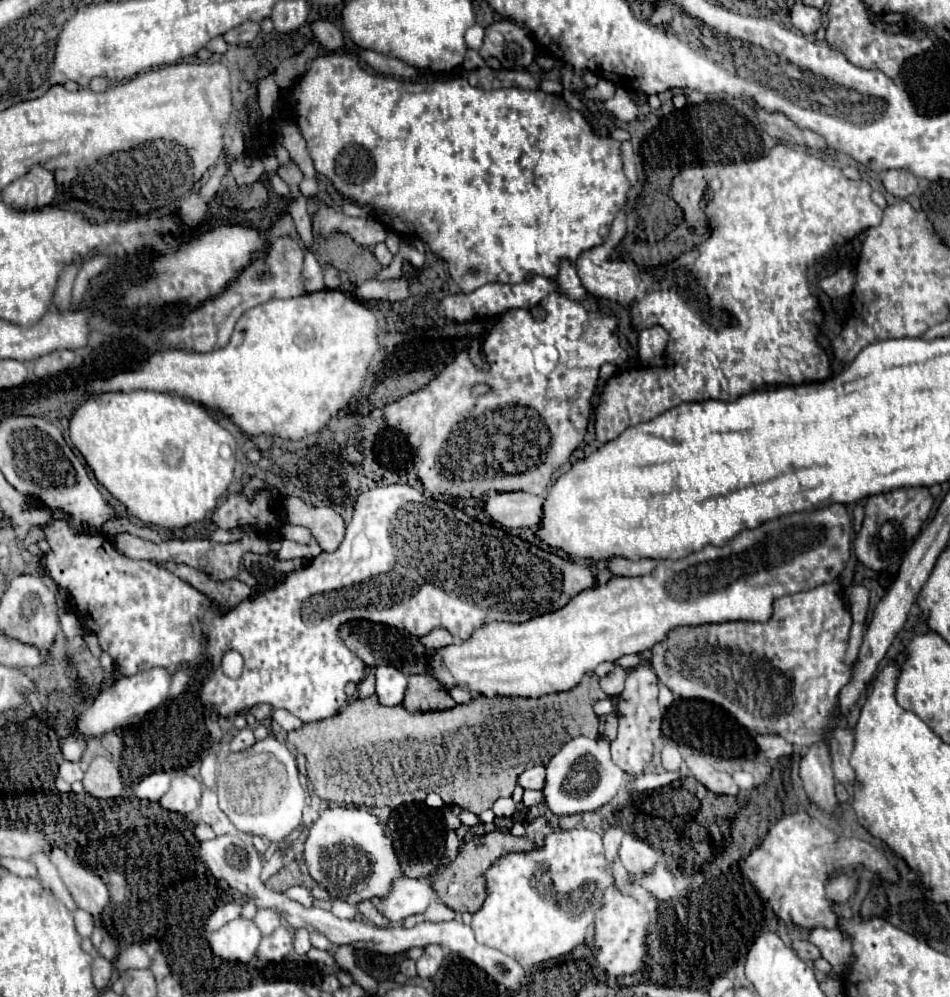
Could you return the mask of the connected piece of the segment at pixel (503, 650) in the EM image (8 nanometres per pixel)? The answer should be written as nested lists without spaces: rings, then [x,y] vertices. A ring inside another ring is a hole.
[[[831,505],[831,507],[825,507],[825,509],[819,509],[819,511],[805,511],[805,513],[793,513],[793,515],[785,515],[785,517],[779,517],[779,519],[773,519],[773,521],[767,521],[763,523],[761,527],[757,529],[749,529],[749,531],[743,531],[739,533],[733,541],[729,541],[725,547],[713,547],[713,545],[707,545],[703,551],[699,553],[691,553],[683,559],[661,559],[657,563],[657,569],[651,573],[651,575],[643,575],[643,577],[613,577],[611,581],[603,583],[603,585],[597,585],[593,589],[587,589],[585,593],[579,593],[577,597],[573,597],[563,609],[557,609],[553,613],[545,613],[545,615],[539,615],[539,617],[533,617],[529,621],[523,621],[523,623],[509,623],[509,621],[493,621],[493,623],[487,623],[483,627],[479,627],[469,639],[461,641],[461,643],[455,643],[455,645],[445,645],[445,647],[437,647],[433,649],[427,657],[425,657],[425,663],[427,663],[427,673],[443,687],[443,689],[453,689],[453,687],[465,687],[471,695],[485,695],[485,697],[543,697],[543,695],[549,695],[549,693],[559,693],[559,691],[569,691],[573,689],[583,675],[591,673],[599,663],[603,661],[615,661],[623,655],[629,655],[629,653],[641,653],[641,651],[649,651],[657,641],[663,641],[665,639],[665,633],[677,625],[703,625],[703,623],[721,623],[721,621],[767,621],[771,617],[771,603],[773,599],[777,597],[783,597],[783,595],[791,595],[791,593],[799,593],[799,591],[809,591],[813,587],[819,587],[823,583],[829,583],[833,579],[837,579],[841,575],[841,571],[845,569],[845,563],[849,561],[849,555],[851,555],[851,517],[847,513],[847,509],[843,505]]]

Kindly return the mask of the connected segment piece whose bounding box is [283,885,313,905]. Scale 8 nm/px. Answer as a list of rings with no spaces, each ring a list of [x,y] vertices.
[[[289,887],[289,889],[285,889],[283,891],[283,895],[285,897],[293,897],[293,899],[303,899],[303,905],[309,905],[311,901],[313,901],[313,897],[311,897],[311,893],[305,889],[305,887]]]

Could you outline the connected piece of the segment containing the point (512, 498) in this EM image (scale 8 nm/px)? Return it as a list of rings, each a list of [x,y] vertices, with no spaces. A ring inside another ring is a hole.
[[[493,493],[483,499],[477,507],[485,511],[493,521],[503,527],[529,527],[535,529],[541,521],[543,497],[531,493]]]

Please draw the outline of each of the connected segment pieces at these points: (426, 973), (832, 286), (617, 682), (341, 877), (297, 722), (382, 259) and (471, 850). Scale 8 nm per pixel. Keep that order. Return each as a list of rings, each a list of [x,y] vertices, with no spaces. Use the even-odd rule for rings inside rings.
[[[427,945],[423,947],[423,955],[417,959],[417,975],[421,979],[429,979],[437,973],[445,959],[445,949],[441,945]]]
[[[843,267],[833,277],[821,279],[819,285],[829,297],[845,297],[855,287],[855,271],[851,267]]]
[[[613,667],[613,671],[605,677],[599,679],[599,687],[609,695],[609,697],[619,697],[621,695],[621,689],[625,685],[625,677],[627,677],[627,671],[623,667]]]
[[[327,807],[319,813],[305,841],[305,861],[311,877],[323,889],[327,889],[333,899],[343,899],[351,905],[357,905],[359,901],[375,895],[383,897],[385,893],[389,893],[393,877],[401,875],[399,861],[393,849],[393,839],[387,835],[385,827],[377,821],[377,817],[357,807]],[[351,855],[353,859],[359,857],[359,863],[367,859],[367,867],[355,873],[355,879],[349,879],[349,871],[353,867]]]
[[[273,709],[271,713],[273,721],[277,721],[285,731],[293,731],[293,729],[299,729],[303,725],[301,719],[297,719],[295,715],[291,715],[287,709]]]
[[[377,243],[377,245],[375,245],[375,249],[373,249],[373,253],[375,253],[377,261],[379,261],[383,267],[387,267],[387,265],[391,263],[391,259],[393,259],[393,255],[391,255],[391,253],[389,253],[389,249],[385,247],[385,243]]]
[[[489,831],[485,835],[475,835],[469,841],[461,843],[459,855],[451,863],[437,867],[435,875],[431,877],[431,885],[439,901],[451,907],[453,911],[463,913],[467,909],[469,913],[473,913],[473,909],[479,909],[481,901],[485,899],[485,877],[483,875],[489,863],[497,861],[497,857],[505,853],[521,853],[525,849],[533,849],[533,843],[523,837],[513,837],[511,833],[505,833],[505,831]]]

